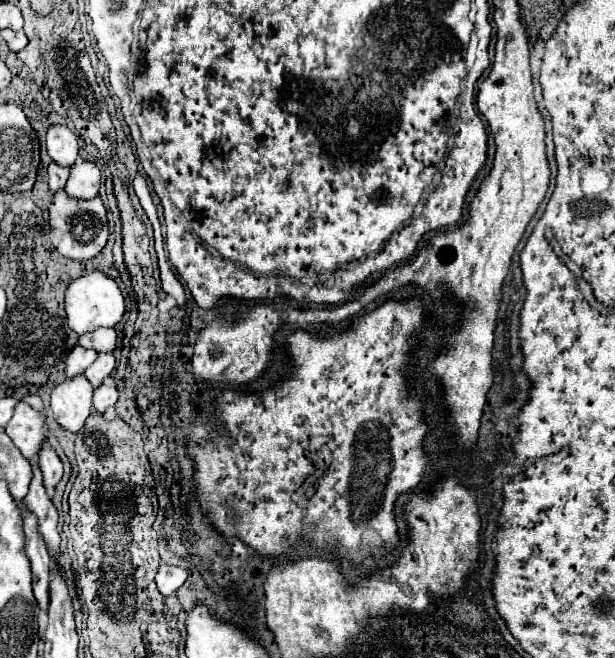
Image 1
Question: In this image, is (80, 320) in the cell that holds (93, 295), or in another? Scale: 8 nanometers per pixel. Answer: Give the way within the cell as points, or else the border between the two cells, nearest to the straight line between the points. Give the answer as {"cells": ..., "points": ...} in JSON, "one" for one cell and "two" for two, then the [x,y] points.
{"cells":"one","points":[[85,308]]}

